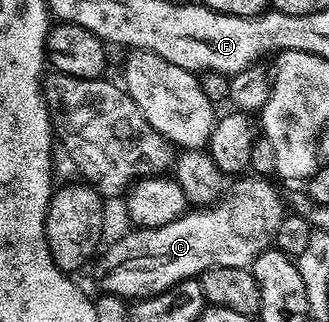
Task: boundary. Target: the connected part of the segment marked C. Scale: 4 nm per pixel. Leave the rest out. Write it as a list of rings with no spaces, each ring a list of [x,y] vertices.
[[[243,175],[238,178],[235,186],[228,188],[214,205],[195,207],[178,217],[173,223],[165,223],[165,227],[156,229],[132,228],[132,233],[124,235],[120,241],[111,245],[107,254],[102,254],[107,265],[119,265],[111,269],[100,279],[100,290],[124,299],[153,297],[165,292],[179,281],[198,278],[199,274],[213,267],[250,267],[267,249],[275,244],[275,236],[285,216],[283,197],[270,185],[266,176]]]

